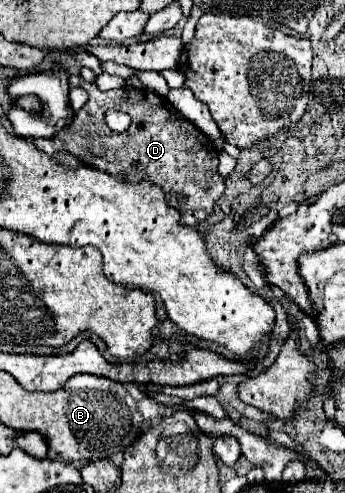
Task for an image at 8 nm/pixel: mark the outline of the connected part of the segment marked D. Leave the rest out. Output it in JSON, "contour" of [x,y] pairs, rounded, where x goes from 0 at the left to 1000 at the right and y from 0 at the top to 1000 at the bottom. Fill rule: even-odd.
{"contour":[[[206,154],[200,162],[206,174],[241,174],[258,191],[258,203],[246,211],[241,231],[223,235],[223,243],[212,243],[212,252],[171,268],[154,284],[101,284],[101,296],[125,308],[136,308],[142,316],[159,316],[159,308],[200,308],[206,316],[217,316],[223,325],[235,325],[252,337],[275,337],[287,345],[310,345],[316,353],[357,353],[368,357],[368,365],[443,365],[443,373],[467,377],[484,394],[484,402],[513,398],[507,418],[525,430],[525,454],[530,458],[559,458],[571,450],[588,450],[594,442],[612,438],[617,430],[617,414],[629,402],[641,402],[646,385],[652,385],[652,365],[629,345],[635,333],[635,312],[623,304],[623,296],[612,292],[612,284],[577,268],[548,243],[536,243],[472,195],[432,187],[432,183],[380,183],[368,174],[339,178],[339,183],[316,183],[316,187],[293,187],[275,170],[241,166],[235,154]],[[310,223],[351,223],[368,227],[380,235],[380,256],[362,268],[328,268],[316,264],[316,256],[304,252],[299,235]]]}

